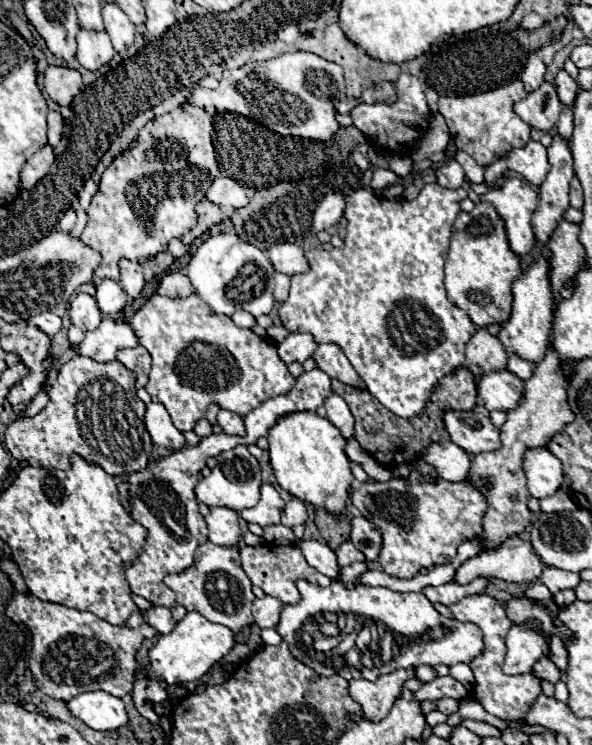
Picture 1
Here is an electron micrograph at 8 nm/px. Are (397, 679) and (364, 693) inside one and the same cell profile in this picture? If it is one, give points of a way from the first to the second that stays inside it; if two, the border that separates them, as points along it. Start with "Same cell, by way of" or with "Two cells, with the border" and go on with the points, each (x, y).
Same cell, by way of (381, 689)

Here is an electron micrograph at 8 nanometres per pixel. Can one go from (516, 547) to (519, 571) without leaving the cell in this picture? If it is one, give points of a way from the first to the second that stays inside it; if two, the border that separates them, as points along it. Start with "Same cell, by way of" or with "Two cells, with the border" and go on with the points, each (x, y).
Same cell, by way of (517, 559)

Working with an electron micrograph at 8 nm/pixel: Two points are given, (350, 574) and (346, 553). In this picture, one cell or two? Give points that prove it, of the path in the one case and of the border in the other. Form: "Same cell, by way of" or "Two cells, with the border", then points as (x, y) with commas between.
Two cells, with the border (341, 567), (349, 566), (354, 562), (367, 561)

